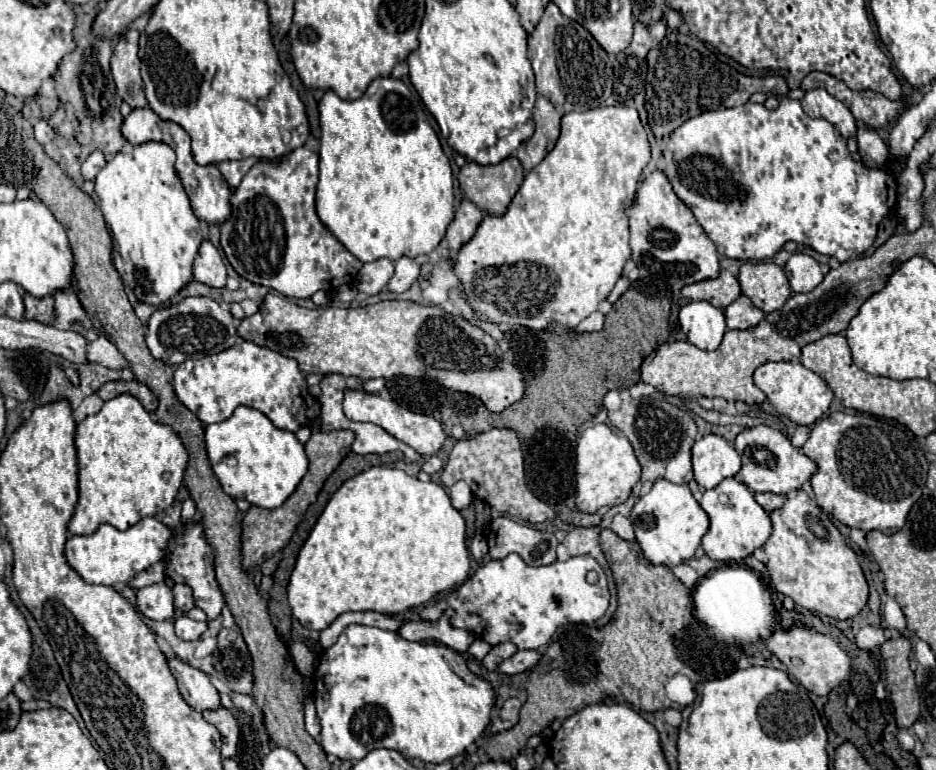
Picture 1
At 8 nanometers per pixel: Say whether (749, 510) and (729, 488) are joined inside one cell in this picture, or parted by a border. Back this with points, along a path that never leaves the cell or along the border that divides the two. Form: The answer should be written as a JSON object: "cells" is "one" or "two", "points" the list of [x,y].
{"cells":"one","points":[[751,508]]}

